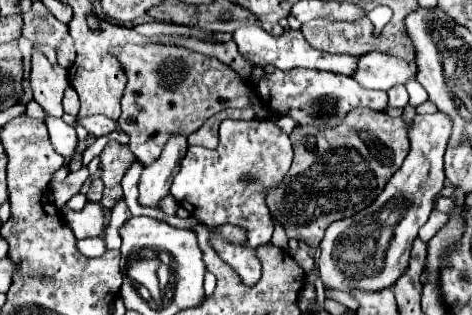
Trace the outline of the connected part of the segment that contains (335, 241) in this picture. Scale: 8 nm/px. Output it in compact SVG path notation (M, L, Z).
M441 111L433 115L417 115L417 121L409 131L411 151L405 157L401 169L387 181L375 203L365 211L349 219L335 221L331 227L327 227L325 237L319 243L319 269L325 287L339 291L377 291L393 285L403 275L413 239L417 237L417 231L427 223L433 211L433 199L443 189L443 153L449 137L451 117L443 115Z

